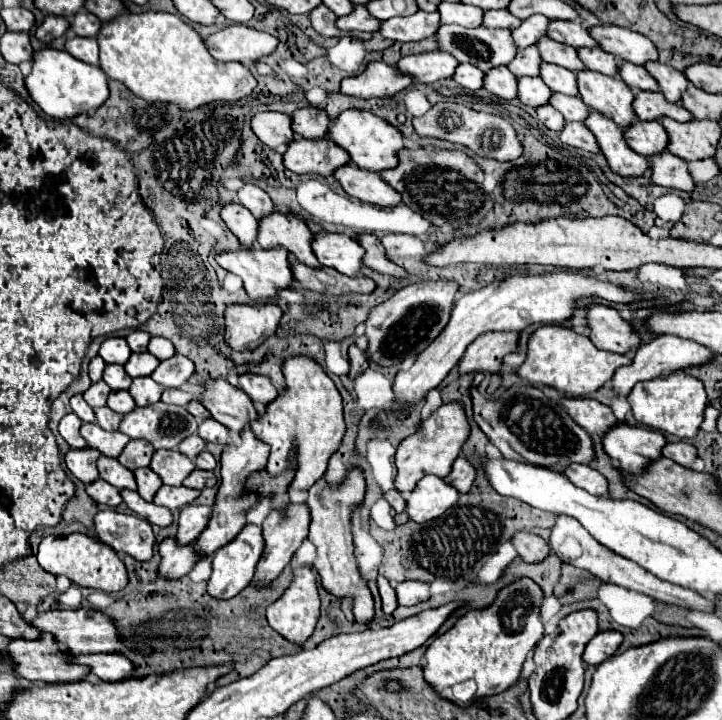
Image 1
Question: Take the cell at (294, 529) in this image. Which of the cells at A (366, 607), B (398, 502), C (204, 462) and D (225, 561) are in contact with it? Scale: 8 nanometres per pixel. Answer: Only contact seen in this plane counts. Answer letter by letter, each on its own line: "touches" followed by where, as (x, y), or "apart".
A: touches (310, 518)
B: apart
C: apart
D: touches (260, 555)

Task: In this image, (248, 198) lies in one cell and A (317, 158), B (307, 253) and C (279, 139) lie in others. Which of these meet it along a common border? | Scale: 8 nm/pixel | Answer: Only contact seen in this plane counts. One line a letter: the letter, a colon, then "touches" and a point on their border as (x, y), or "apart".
A: apart
B: touches (267, 216)
C: apart

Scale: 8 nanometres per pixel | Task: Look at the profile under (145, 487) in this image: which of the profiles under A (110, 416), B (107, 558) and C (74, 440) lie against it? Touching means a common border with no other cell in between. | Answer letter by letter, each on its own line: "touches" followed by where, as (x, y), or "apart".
A: apart
B: apart
C: apart

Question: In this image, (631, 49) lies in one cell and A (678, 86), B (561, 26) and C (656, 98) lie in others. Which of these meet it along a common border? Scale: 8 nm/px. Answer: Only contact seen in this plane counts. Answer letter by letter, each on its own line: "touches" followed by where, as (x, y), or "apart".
A: touches (650, 60)
B: touches (591, 37)
C: apart

